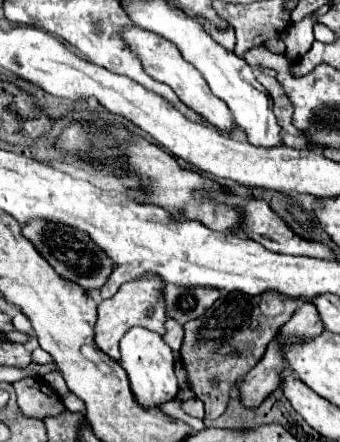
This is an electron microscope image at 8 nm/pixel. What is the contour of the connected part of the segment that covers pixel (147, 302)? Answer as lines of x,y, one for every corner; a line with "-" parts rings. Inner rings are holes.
153,275
143,277
141,281
133,281
133,283
125,283
111,299
103,299
97,307
97,323
95,323
95,345
107,353
111,359
119,359
119,339
123,337
123,333
133,327
133,325
141,325
147,327
155,333
163,333
165,327
165,303
161,299
161,289
163,283
159,279
155,279
-
153,309
153,317
145,317
145,313

